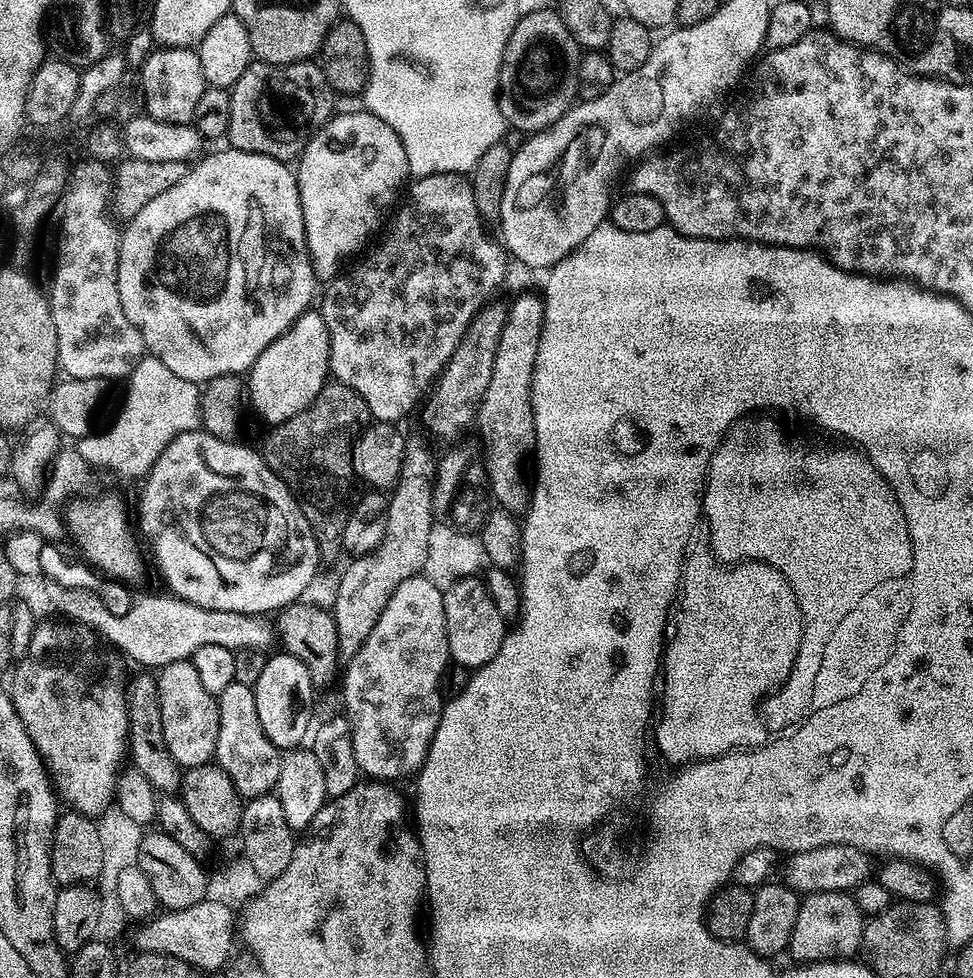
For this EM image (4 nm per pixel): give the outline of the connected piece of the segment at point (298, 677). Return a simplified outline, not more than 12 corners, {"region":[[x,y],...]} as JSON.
{"region":[[283,650],[254,686],[258,719],[276,748],[309,739],[314,689]]}

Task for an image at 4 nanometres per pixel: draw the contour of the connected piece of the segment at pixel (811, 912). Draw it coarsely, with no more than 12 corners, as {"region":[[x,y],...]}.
{"region":[[848,892],[801,899],[793,961],[861,951],[866,917]]}

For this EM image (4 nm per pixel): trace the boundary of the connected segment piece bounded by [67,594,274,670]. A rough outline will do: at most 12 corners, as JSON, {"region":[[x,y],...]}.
{"region":[[139,596],[113,615],[76,597],[68,618],[144,670],[201,646],[268,650],[263,615]]}

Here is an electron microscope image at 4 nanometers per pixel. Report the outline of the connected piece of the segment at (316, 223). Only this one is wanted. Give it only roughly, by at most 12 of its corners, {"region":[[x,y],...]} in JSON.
{"region":[[367,110],[336,114],[294,168],[308,257],[335,280],[410,180]]}

